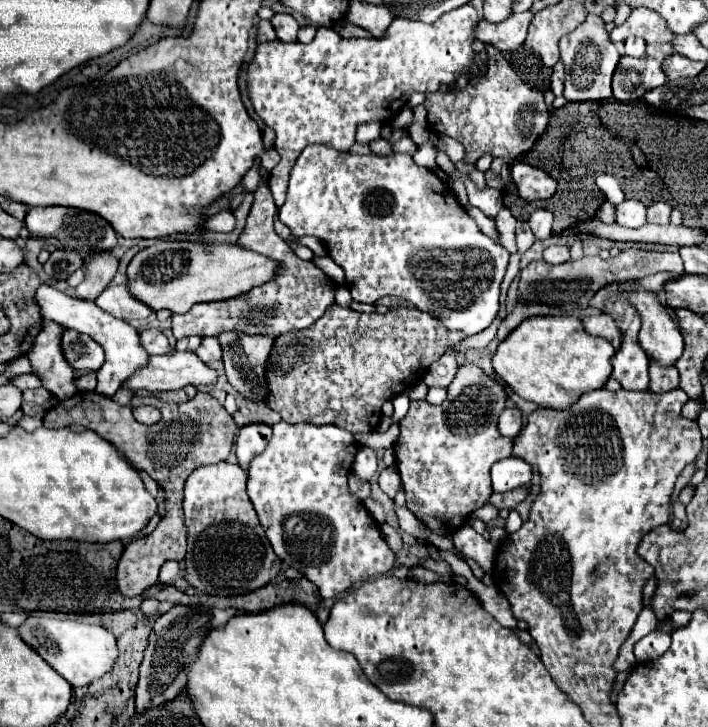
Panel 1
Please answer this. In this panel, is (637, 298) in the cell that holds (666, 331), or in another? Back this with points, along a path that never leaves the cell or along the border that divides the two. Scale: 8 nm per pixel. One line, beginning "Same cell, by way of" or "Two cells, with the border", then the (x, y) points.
Same cell, by way of (654, 304)

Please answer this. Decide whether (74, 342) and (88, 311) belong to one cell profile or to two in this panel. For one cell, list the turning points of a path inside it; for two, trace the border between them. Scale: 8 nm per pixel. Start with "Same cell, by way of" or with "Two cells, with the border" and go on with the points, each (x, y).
Two cells, with the border (67, 330), (75, 329), (80, 333), (85, 333), (102, 346), (102, 349), (105, 351), (105, 361), (102, 368), (97, 372)

